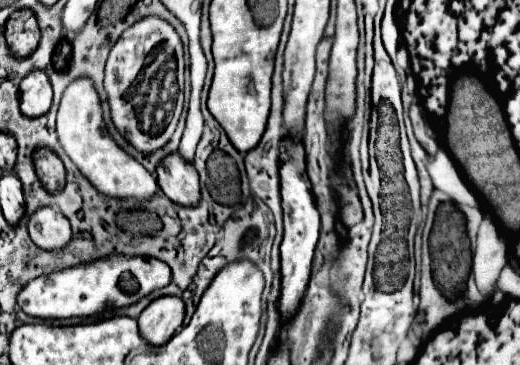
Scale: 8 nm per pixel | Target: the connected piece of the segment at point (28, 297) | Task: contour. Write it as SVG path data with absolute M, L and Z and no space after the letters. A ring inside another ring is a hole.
M111 256L91 264L67 268L49 276L31 280L17 296L21 310L41 320L87 318L109 308L123 308L139 302L143 296L165 288L171 282L171 268L155 258L143 256Z

